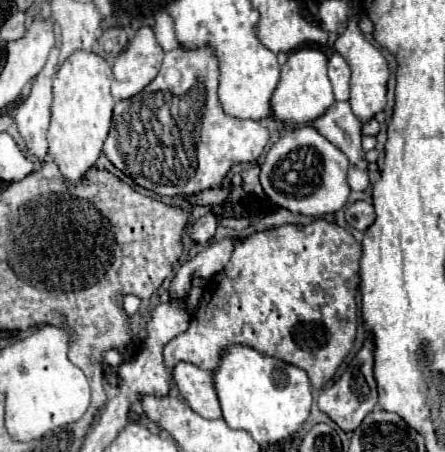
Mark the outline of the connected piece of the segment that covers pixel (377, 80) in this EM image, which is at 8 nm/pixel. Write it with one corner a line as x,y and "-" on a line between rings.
350,23
346,33
340,35
334,43
336,51
348,61
350,69
352,69
352,93
350,93
350,105
356,113
356,117
360,117
362,123
370,121
378,111
382,111
386,107
386,81
390,77
390,69
388,63
384,59
384,55
364,39
364,35
360,33
360,29
356,27
356,23

